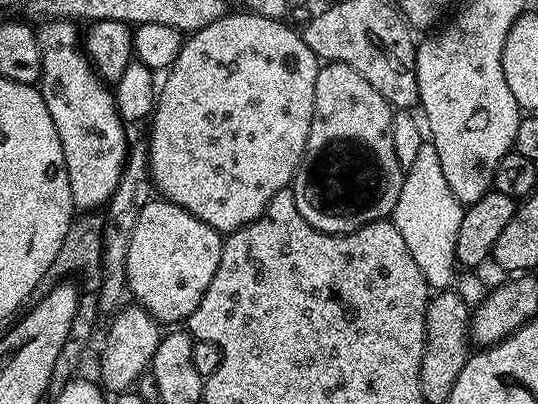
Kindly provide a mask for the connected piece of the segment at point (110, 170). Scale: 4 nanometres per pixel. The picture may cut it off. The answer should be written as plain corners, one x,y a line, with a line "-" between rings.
53,19
45,24
49,25
36,30
41,48
39,88
63,143
73,204
78,210
93,211
99,207
96,205
104,206
109,201
120,181
127,154
127,125
117,113
110,86
99,79
79,44
78,26
69,19

